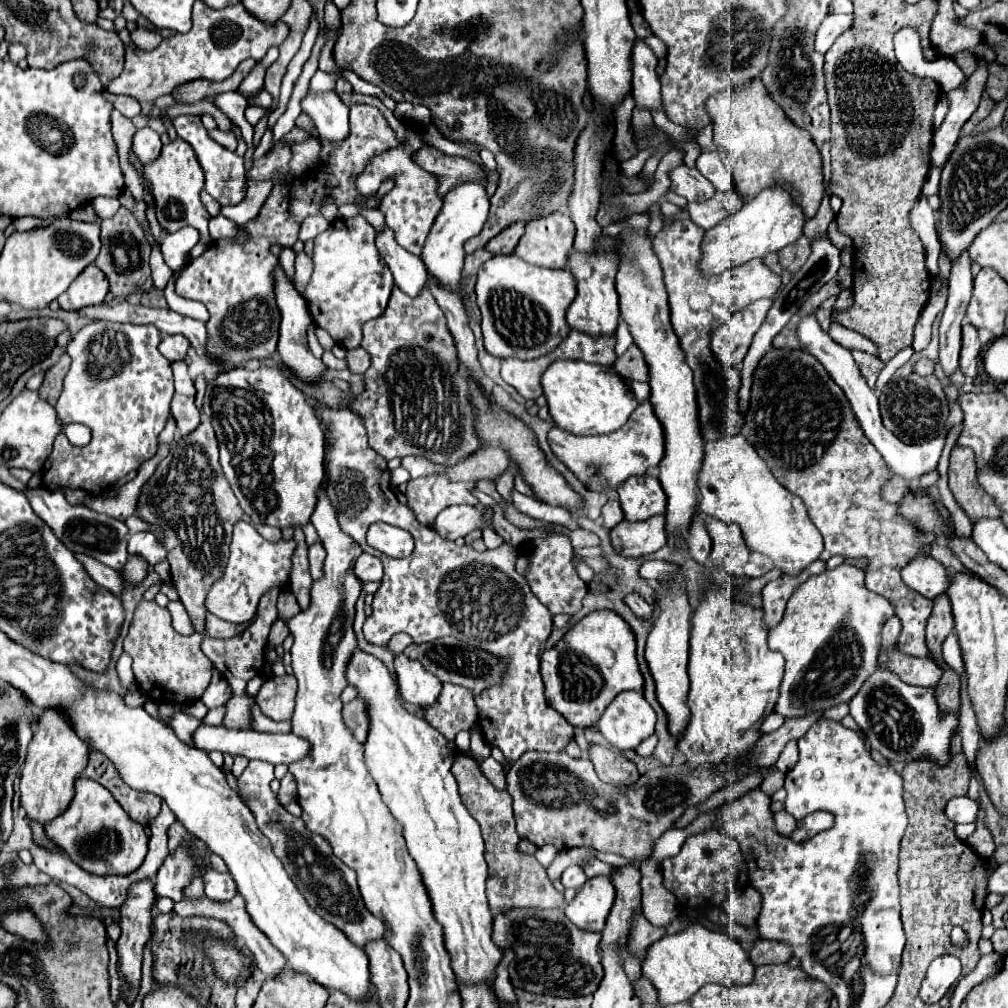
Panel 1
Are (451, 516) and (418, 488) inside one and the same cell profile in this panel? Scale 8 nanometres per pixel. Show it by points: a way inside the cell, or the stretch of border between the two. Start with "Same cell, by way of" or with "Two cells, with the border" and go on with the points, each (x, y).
Two cells, with the border (431, 528), (434, 519), (436, 519), (436, 517), (444, 509), (446, 509), (446, 507), (451, 507), (452, 505), (459, 504), (474, 506)

